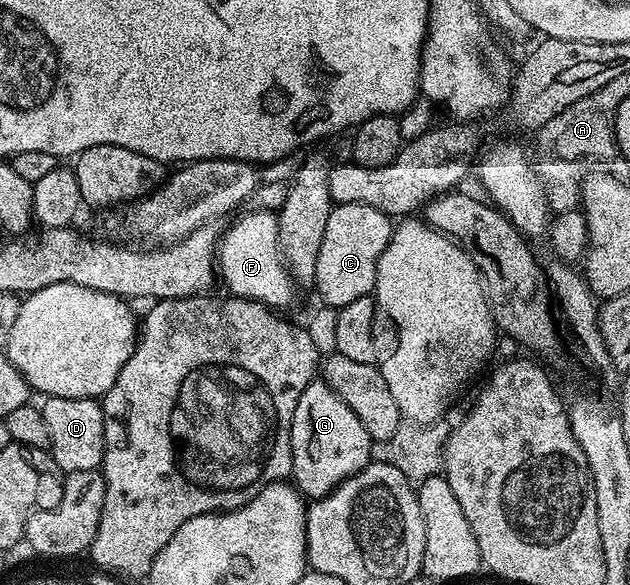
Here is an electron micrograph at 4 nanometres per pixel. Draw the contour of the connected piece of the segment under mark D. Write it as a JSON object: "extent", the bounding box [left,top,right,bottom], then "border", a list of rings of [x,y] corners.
{"extent":[40,396,105,473],"border":[[[46,396],[40,410],[47,422],[47,430],[51,433],[48,451],[52,463],[54,460],[62,468],[62,473],[100,469],[105,453],[105,419],[100,399]]]}

